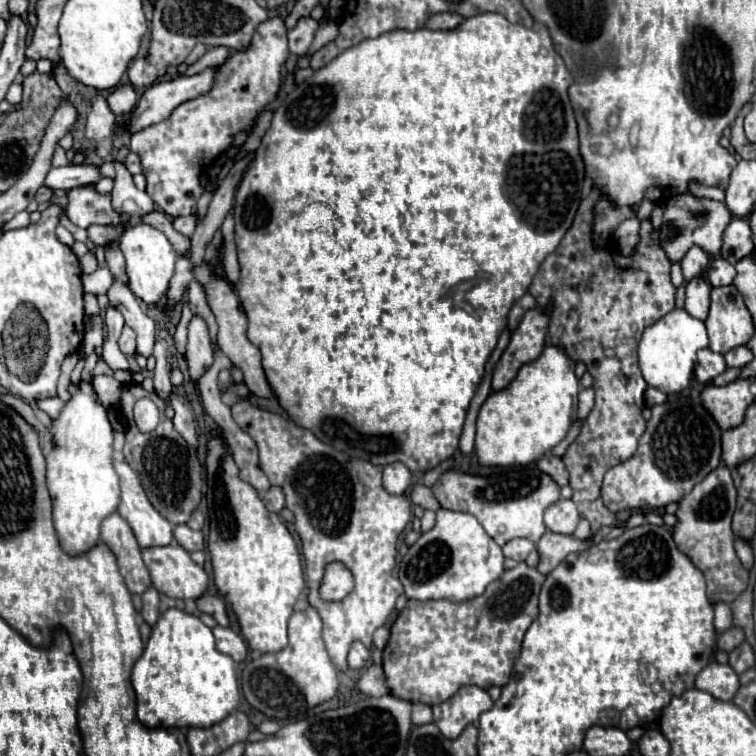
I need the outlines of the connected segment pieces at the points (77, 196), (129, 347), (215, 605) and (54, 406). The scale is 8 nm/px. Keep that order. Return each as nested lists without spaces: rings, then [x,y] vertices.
[[[93,186],[69,190],[67,196],[67,216],[73,224],[81,228],[89,228],[91,224],[123,224],[123,218],[117,216],[117,212],[113,212],[109,196],[97,194]]]
[[[125,324],[121,338],[119,338],[119,348],[125,356],[133,356],[135,354],[135,332]]]
[[[203,594],[201,598],[195,600],[195,604],[197,604],[197,608],[199,608],[203,614],[213,616],[213,618],[219,622],[219,626],[229,626],[223,598],[219,598],[219,596],[211,596],[211,594]]]
[[[45,398],[45,400],[37,402],[37,408],[43,410],[49,418],[57,418],[61,414],[63,406],[65,406],[65,402],[59,400],[59,398]]]

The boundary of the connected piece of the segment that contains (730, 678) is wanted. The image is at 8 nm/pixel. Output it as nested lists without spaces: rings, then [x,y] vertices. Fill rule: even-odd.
[[[711,662],[697,674],[695,686],[705,692],[713,692],[713,696],[717,696],[719,700],[731,700],[733,690],[737,692],[741,684],[737,672],[729,664]]]

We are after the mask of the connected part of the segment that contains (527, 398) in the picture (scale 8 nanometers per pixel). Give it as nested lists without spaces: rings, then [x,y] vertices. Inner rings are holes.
[[[551,344],[545,346],[543,354],[523,364],[517,378],[503,390],[503,392],[491,392],[487,400],[481,404],[479,416],[477,416],[477,434],[475,434],[475,454],[481,466],[525,466],[531,462],[537,462],[541,456],[549,454],[571,428],[575,416],[577,416],[577,394],[579,394],[579,382],[575,378],[575,364],[561,352],[561,348],[553,348]]]

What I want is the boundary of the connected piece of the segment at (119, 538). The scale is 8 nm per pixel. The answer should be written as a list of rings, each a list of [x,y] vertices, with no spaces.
[[[117,512],[101,526],[101,542],[115,554],[119,572],[125,578],[129,592],[143,594],[151,586],[149,570],[141,560],[141,548],[133,536],[133,530]]]

